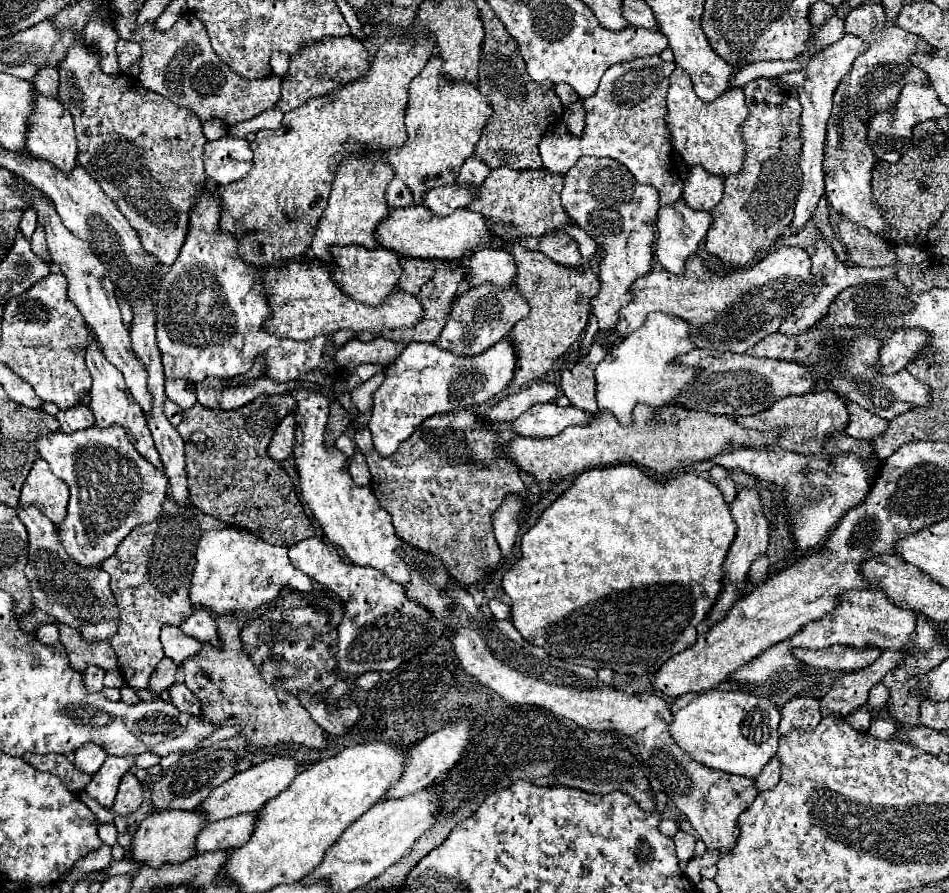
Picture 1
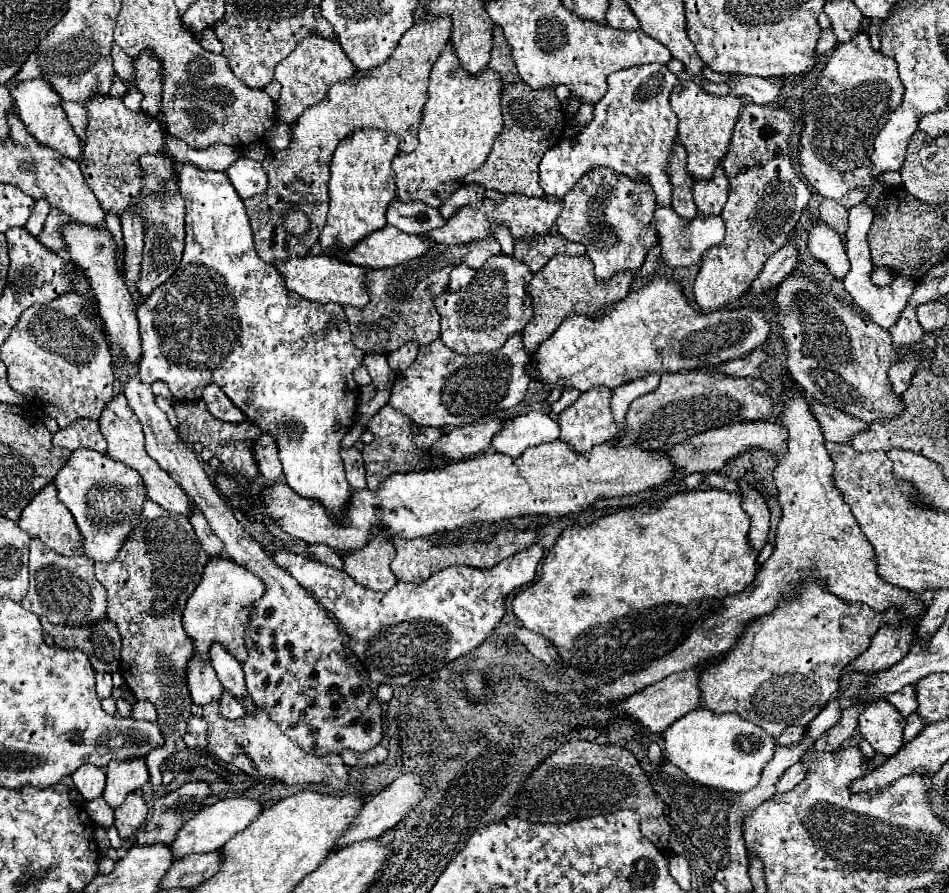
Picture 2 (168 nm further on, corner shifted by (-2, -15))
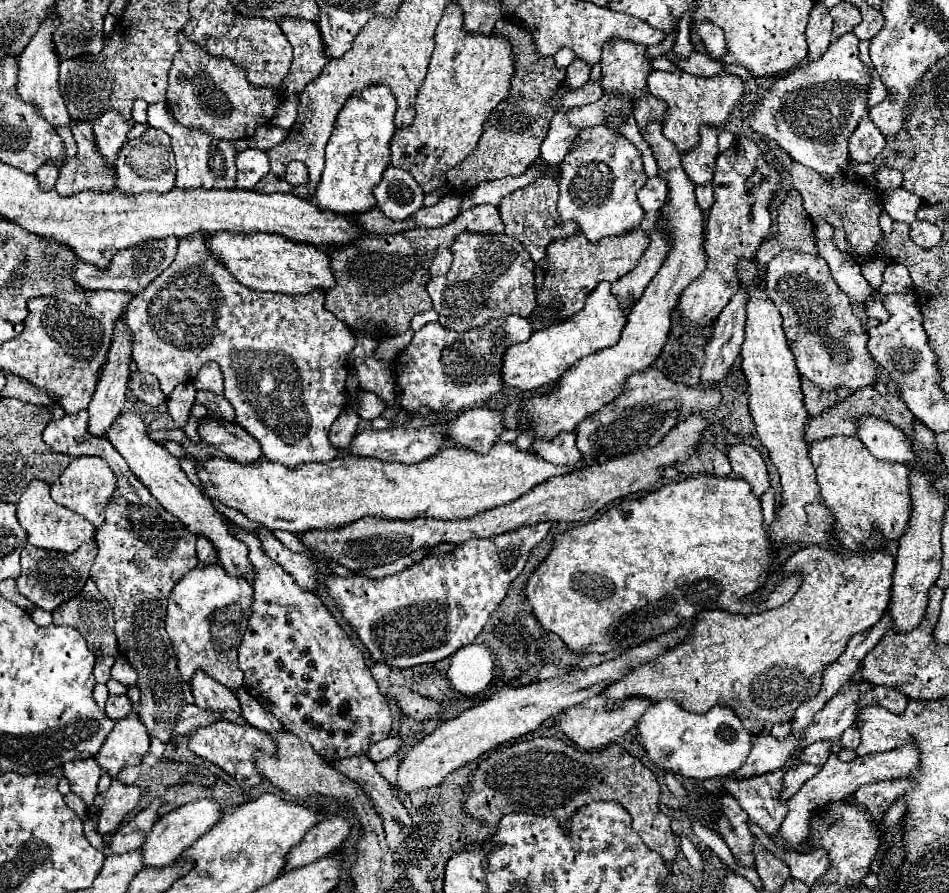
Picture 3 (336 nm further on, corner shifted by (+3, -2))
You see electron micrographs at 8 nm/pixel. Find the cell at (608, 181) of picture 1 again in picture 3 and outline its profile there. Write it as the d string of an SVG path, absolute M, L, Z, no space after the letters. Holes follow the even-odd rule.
M588 126L580 130L564 162L560 164L560 216L562 220L576 220L590 242L624 234L640 226L644 218L636 192L646 180L642 154L632 142L624 136L612 134L608 126Z

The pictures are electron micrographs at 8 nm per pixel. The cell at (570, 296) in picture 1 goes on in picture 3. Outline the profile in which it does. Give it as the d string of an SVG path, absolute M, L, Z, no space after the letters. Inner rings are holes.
M636 228L636 230L628 230L630 234L620 234L620 236L612 236L612 238L602 238L600 242L588 242L588 238L584 238L582 232L576 232L568 238L560 238L554 240L548 246L546 258L542 258L536 264L536 298L538 298L538 308L534 312L542 312L542 308L546 308L552 300L560 300L562 302L562 310L558 312L550 312L548 316L542 316L542 320L546 324L552 324L554 318L560 316L572 316L576 314L588 294L596 288L598 282L616 282L622 276L626 276L630 270L636 268L640 256L646 252L648 244L650 244L650 236L646 230Z

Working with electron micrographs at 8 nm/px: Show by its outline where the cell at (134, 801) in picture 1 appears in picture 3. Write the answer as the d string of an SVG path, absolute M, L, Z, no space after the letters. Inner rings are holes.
M112 780L110 788L94 798L94 804L88 808L88 818L96 824L100 834L114 832L124 816L134 810L140 800L138 786L126 786L118 780Z

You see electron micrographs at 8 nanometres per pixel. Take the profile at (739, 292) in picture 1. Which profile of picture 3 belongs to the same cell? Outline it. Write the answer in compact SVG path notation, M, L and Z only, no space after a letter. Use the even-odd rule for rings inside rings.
M600 282L592 294L586 298L586 306L574 314L570 320L554 324L546 330L538 330L528 342L510 346L504 352L502 362L502 384L504 388L532 392L542 386L554 386L562 374L572 368L580 358L594 354L606 346L614 346L620 340L620 332L628 320L630 310L618 308L618 300L610 292L608 282Z

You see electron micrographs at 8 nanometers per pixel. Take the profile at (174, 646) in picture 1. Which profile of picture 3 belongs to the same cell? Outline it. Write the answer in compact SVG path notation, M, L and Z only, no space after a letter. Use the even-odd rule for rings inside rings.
M200 670L192 676L192 694L198 708L218 712L220 718L226 718L226 712L236 712L238 716L242 712L236 694Z

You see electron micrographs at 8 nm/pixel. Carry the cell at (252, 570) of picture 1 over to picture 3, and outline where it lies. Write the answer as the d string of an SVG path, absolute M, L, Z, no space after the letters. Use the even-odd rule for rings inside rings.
M220 564L198 566L174 586L168 598L166 632L176 652L176 666L182 682L190 686L192 674L202 670L232 692L244 684L244 674L238 668L238 648L254 602L252 592L254 588L248 580L228 576Z

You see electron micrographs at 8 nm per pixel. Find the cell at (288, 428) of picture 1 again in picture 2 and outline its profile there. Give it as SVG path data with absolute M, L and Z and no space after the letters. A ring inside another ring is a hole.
M261 435L257 439L257 443L253 445L255 455L257 455L257 465L259 465L259 473L267 479L267 481L275 481L279 477L283 477L283 467L277 455L277 443L271 435Z

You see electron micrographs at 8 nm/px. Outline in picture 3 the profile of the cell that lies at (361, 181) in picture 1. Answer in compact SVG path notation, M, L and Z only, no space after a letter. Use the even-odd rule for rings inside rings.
M374 84L352 94L342 106L342 110L338 112L334 132L326 144L326 166L322 172L322 180L316 188L318 208L332 210L336 214L358 214L358 212L372 210L376 206L376 198L372 190L382 180L382 174L388 166L392 136L394 136L394 94L388 90L388 86Z

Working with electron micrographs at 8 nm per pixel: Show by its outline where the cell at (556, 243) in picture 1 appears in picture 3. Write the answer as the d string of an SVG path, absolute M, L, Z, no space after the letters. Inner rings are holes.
M550 170L548 174L544 174L544 178L536 178L536 182L524 186L520 190L514 190L512 194L506 194L498 206L504 226L506 226L504 232L512 238L518 238L518 242L524 244L524 248L530 252L534 262L544 258L550 242L560 240L564 236L572 236L574 232L578 232L576 222L562 222L560 214L556 212L558 180L560 180L560 172Z

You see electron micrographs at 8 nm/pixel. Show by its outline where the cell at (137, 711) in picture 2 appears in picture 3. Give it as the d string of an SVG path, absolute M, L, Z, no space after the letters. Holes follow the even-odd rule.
M110 696L106 702L106 716L112 720L120 720L124 718L128 712L132 710L132 702L128 700L128 696Z

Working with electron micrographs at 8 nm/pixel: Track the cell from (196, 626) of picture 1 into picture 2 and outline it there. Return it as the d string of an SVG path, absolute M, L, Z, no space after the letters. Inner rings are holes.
M213 643L213 647L209 647L209 655L211 655L211 663L215 667L215 673L221 681L221 685L225 689L229 689L233 695L237 695L241 699L241 703L245 705L245 709L249 711L253 707L253 703L245 689L245 677L243 677L241 663L237 659L233 659L233 655L229 655L225 651L225 647L221 647L221 643Z

